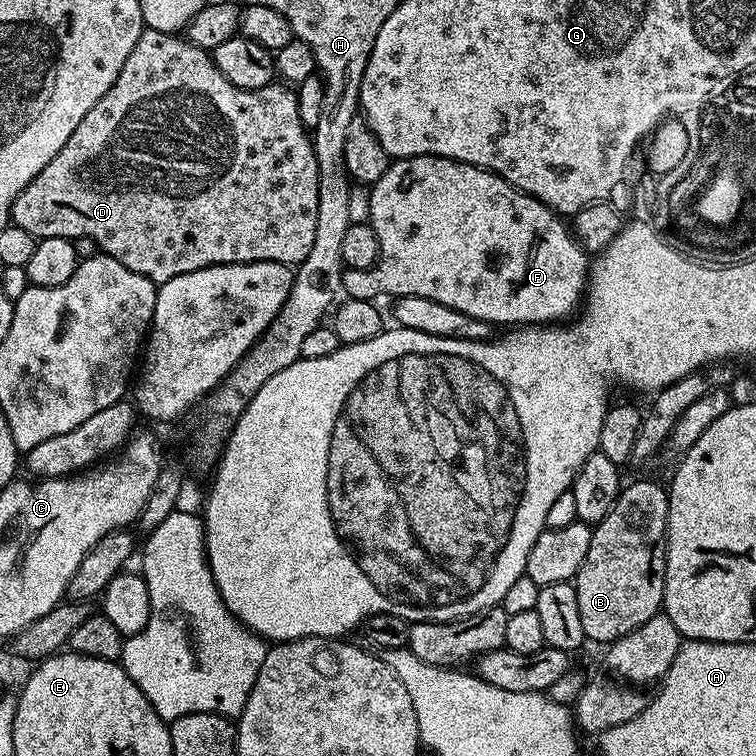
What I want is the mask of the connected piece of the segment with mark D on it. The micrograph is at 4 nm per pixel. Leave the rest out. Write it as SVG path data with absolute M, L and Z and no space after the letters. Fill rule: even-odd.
M145 27L138 38L134 50L130 50L130 58L126 58L126 66L122 66L122 74L114 78L114 86L98 98L94 110L78 122L78 130L70 134L66 146L50 158L48 165L41 170L38 178L18 194L12 203L11 223L17 224L26 234L39 239L66 238L79 241L79 236L89 236L97 244L99 251L105 256L113 256L122 266L134 270L134 274L142 274L159 286L170 278L178 278L178 274L190 274L190 270L202 270L215 264L245 264L246 262L278 262L289 266L298 266L310 254L314 246L314 229L318 226L318 162L314 154L310 130L298 118L298 98L291 87L280 82L273 82L246 90L234 86L222 70L212 61L212 52L207 48L199 48L187 38L170 32L159 32Z

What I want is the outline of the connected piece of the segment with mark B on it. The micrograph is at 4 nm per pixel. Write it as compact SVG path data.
M636 480L633 484L625 483L620 490L620 497L614 502L614 506L610 510L610 514L606 514L606 518L602 518L592 528L592 537L590 538L590 550L586 550L586 558L582 562L582 566L578 570L578 574L574 578L576 586L576 597L578 598L578 614L582 618L582 630L585 637L589 641L597 640L601 646L607 646L613 640L622 638L626 634L630 634L630 630L634 630L638 626L642 626L642 622L650 622L650 618L654 618L661 611L664 603L664 554L666 551L666 537L668 534L668 493L665 485L662 483L655 484L652 480Z

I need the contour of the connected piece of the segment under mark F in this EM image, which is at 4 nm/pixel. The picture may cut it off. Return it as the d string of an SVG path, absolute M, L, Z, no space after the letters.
M411 156L405 160L393 159L388 165L386 174L371 185L368 198L370 200L370 218L374 234L378 234L380 261L366 270L347 269L344 274L343 291L354 300L375 301L376 296L413 296L414 298L430 298L434 302L442 302L442 306L450 306L450 310L462 310L462 314L470 314L470 318L478 318L493 326L548 326L553 322L564 322L581 307L586 296L586 285L590 275L590 256L584 251L573 229L564 225L565 217L555 208L548 207L540 200L519 192L513 184L507 184L501 176L495 176L487 168L479 168L473 164L460 164L450 158L441 156Z

